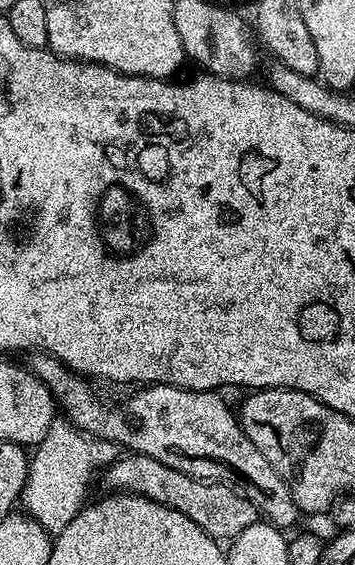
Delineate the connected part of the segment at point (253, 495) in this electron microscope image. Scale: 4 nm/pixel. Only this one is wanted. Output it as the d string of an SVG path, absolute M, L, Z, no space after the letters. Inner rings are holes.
M36 353L31 359L31 371L46 384L59 410L79 431L118 443L121 448L137 455L154 457L154 461L162 461L162 465L170 465L170 469L178 469L193 479L227 483L245 495L257 512L274 527L289 529L295 525L296 518L301 518L302 512L296 506L286 481L278 477L274 465L270 465L270 461L258 453L254 441L246 437L240 428L237 412L224 404L220 396L223 394L187 391L171 387L169 383L153 383L133 390L136 392L121 405L119 411L103 403L92 392L93 384L85 376L70 370L55 355Z

